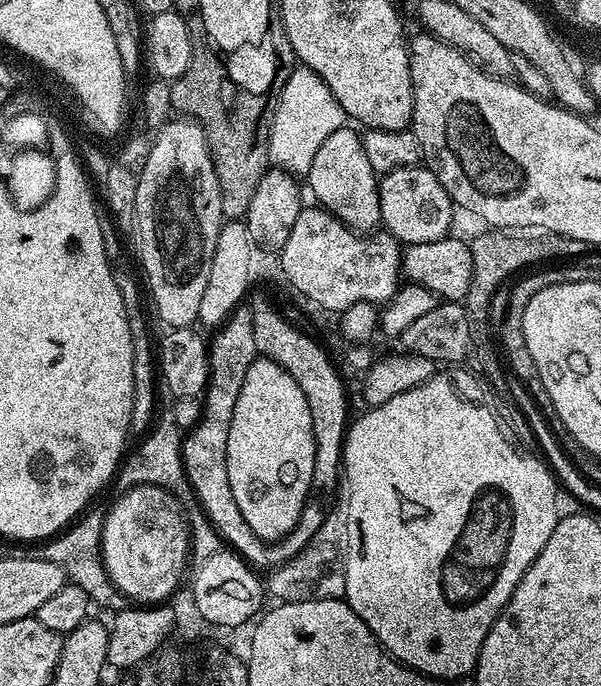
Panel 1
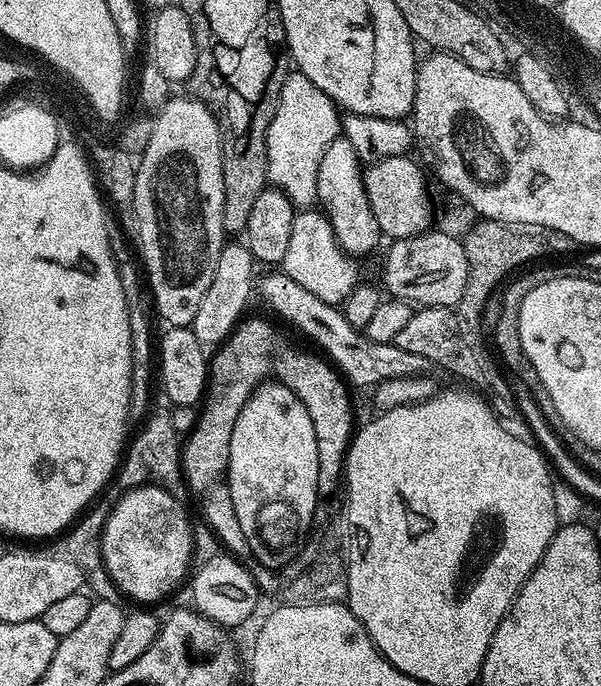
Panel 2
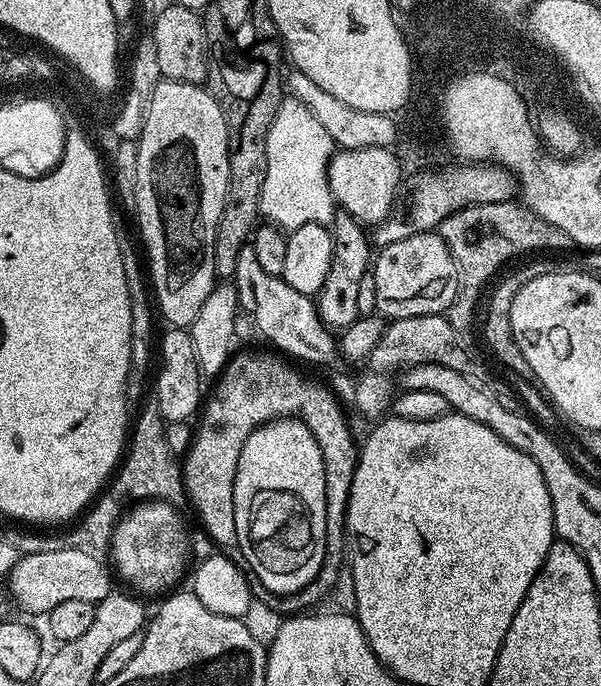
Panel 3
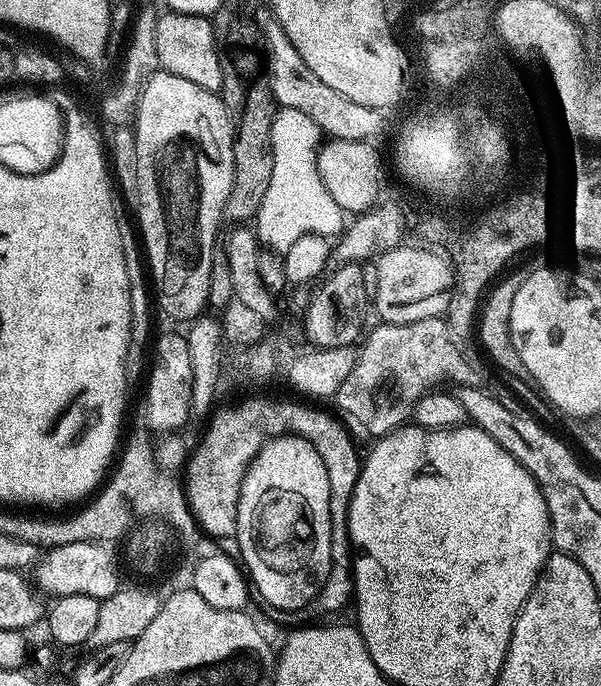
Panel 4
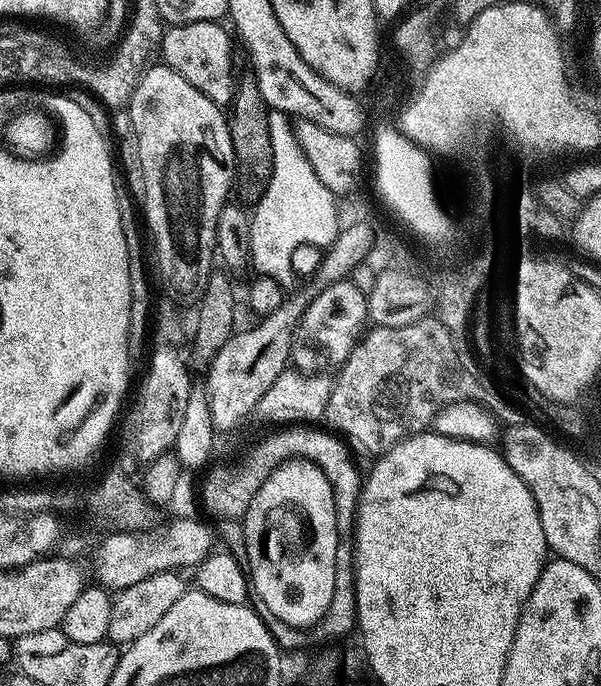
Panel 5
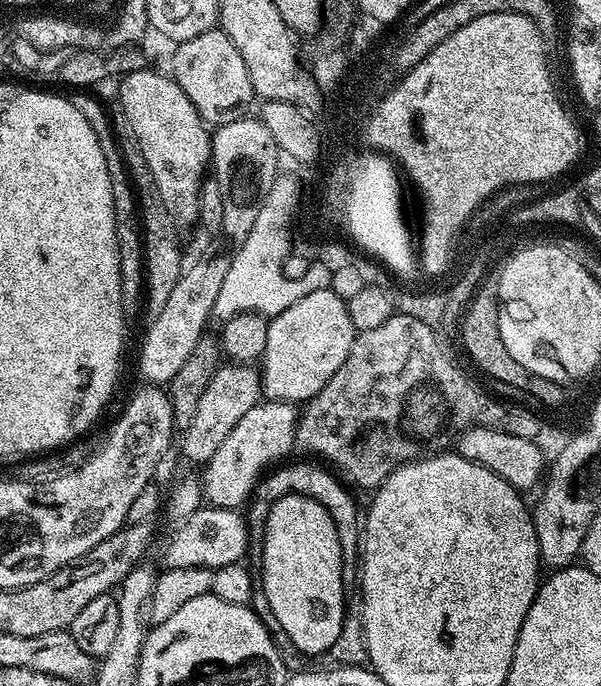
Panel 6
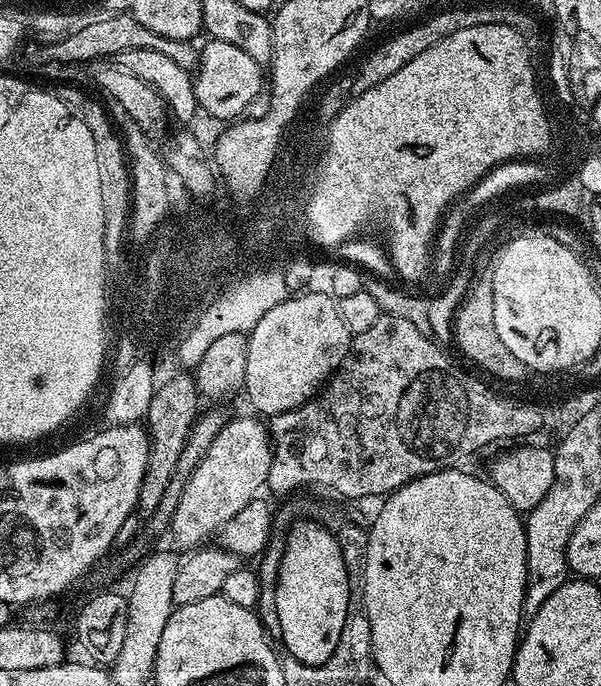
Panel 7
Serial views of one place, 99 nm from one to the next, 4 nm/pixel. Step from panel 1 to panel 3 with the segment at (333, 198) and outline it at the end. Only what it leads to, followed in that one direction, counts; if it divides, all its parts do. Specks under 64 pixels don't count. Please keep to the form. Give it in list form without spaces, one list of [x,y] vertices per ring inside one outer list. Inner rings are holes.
[[[340,210],[335,213],[330,224],[332,233],[332,265],[326,274],[326,282],[318,293],[320,320],[329,330],[349,328],[360,316],[358,310],[358,286],[361,285],[362,274],[370,269],[374,260],[374,248],[370,243],[369,233],[359,220]]]

